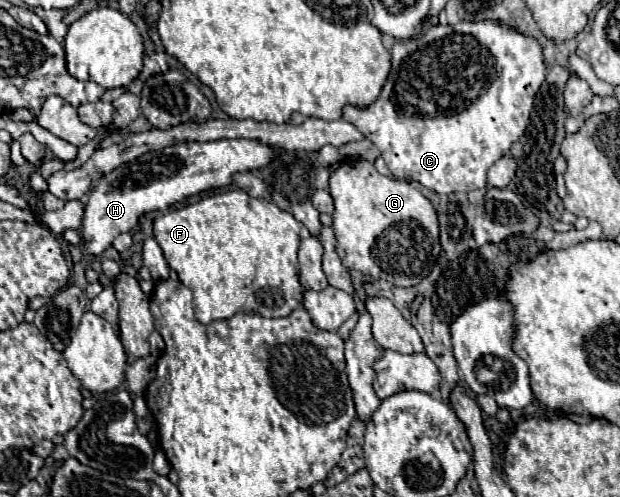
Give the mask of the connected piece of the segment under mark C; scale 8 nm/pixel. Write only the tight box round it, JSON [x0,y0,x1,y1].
[341,20,547,194]

